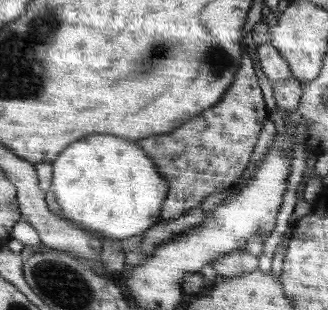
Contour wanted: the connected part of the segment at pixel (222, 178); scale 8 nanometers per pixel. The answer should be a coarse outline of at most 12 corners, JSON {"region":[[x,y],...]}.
{"region":[[246,51],[217,108],[139,139],[175,220],[245,172],[265,120]]}

